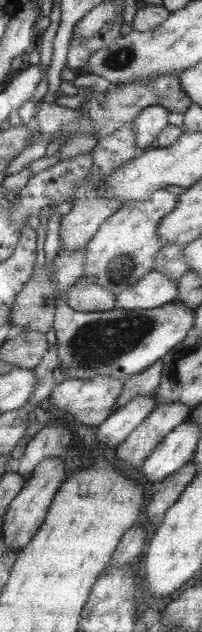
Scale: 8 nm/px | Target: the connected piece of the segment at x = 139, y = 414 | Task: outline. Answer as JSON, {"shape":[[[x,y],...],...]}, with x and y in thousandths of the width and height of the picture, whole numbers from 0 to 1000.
{"shape":[[[688,625],[619,644],[554,650],[530,663],[480,674],[480,704],[579,707],[762,649],[762,625]]]}

